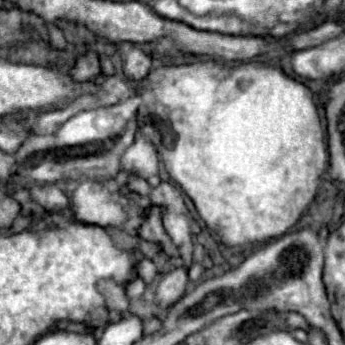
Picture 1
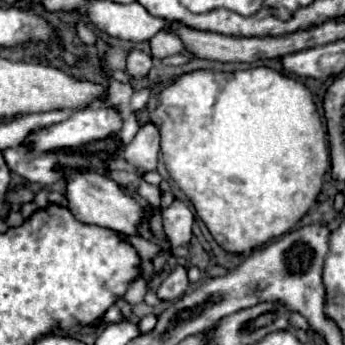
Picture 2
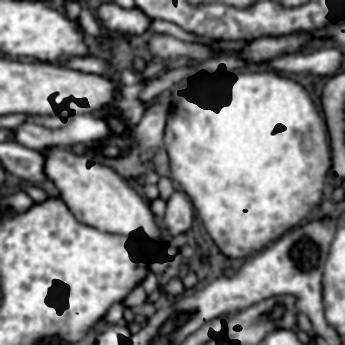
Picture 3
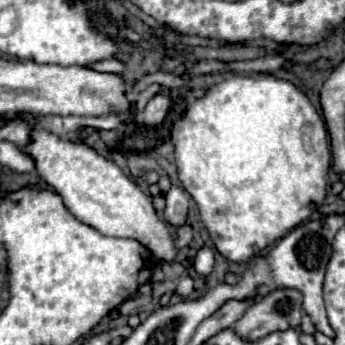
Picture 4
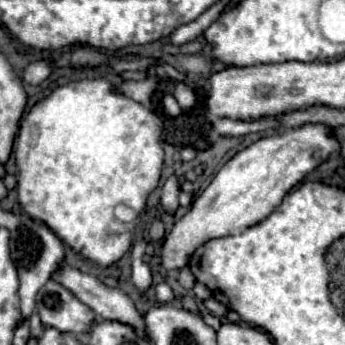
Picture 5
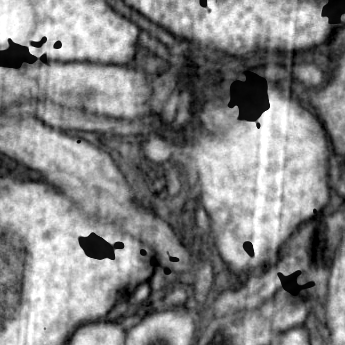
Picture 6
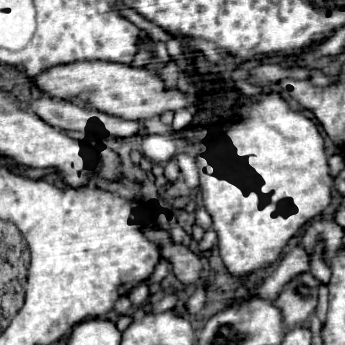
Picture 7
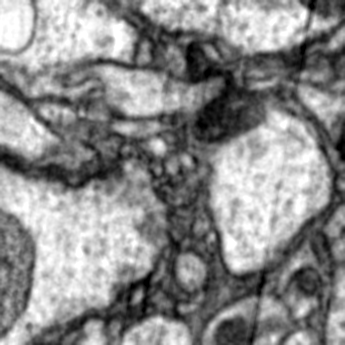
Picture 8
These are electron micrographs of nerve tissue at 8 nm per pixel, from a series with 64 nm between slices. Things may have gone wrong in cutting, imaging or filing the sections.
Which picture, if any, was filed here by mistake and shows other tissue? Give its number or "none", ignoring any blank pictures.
none

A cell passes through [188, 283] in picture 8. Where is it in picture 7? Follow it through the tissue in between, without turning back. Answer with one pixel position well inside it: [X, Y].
[185, 263]

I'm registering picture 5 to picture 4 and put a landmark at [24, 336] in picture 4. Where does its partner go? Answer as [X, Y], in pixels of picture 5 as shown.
[320, 336]

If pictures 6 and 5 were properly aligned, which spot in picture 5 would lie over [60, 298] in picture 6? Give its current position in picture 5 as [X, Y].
[284, 298]

